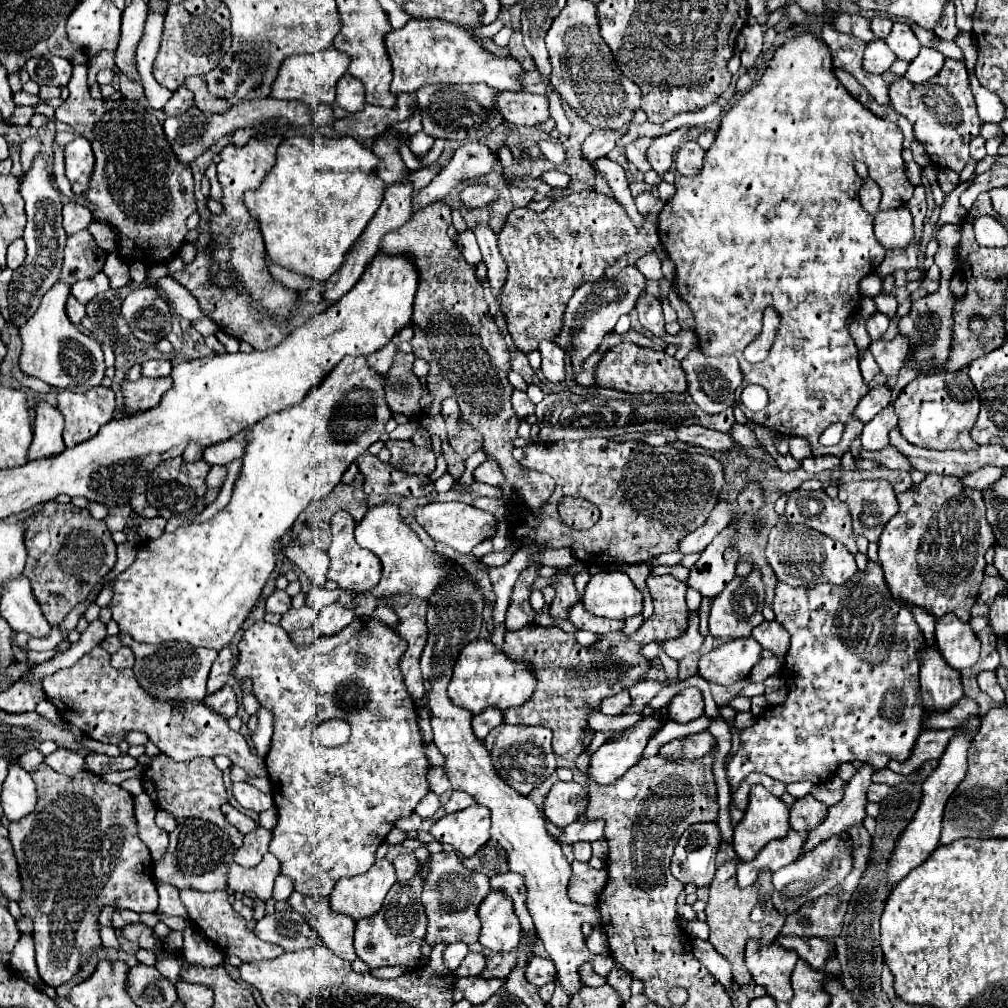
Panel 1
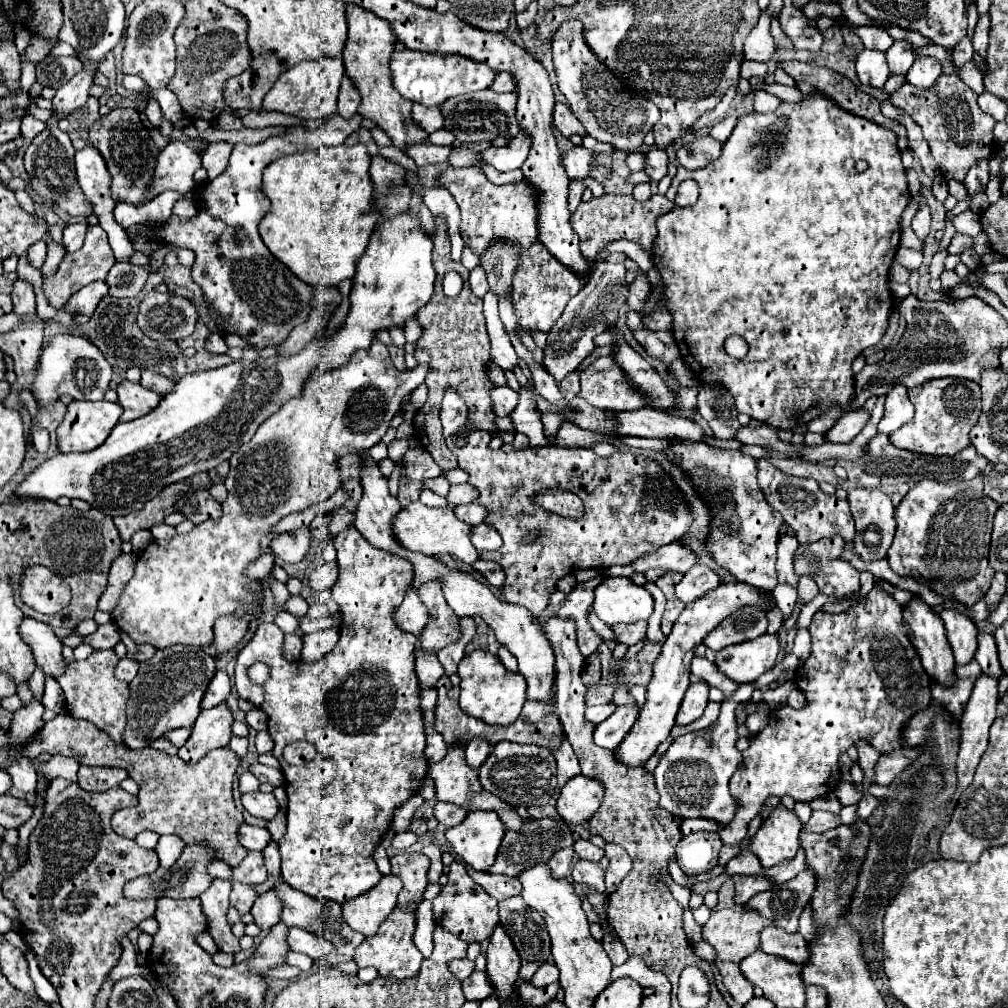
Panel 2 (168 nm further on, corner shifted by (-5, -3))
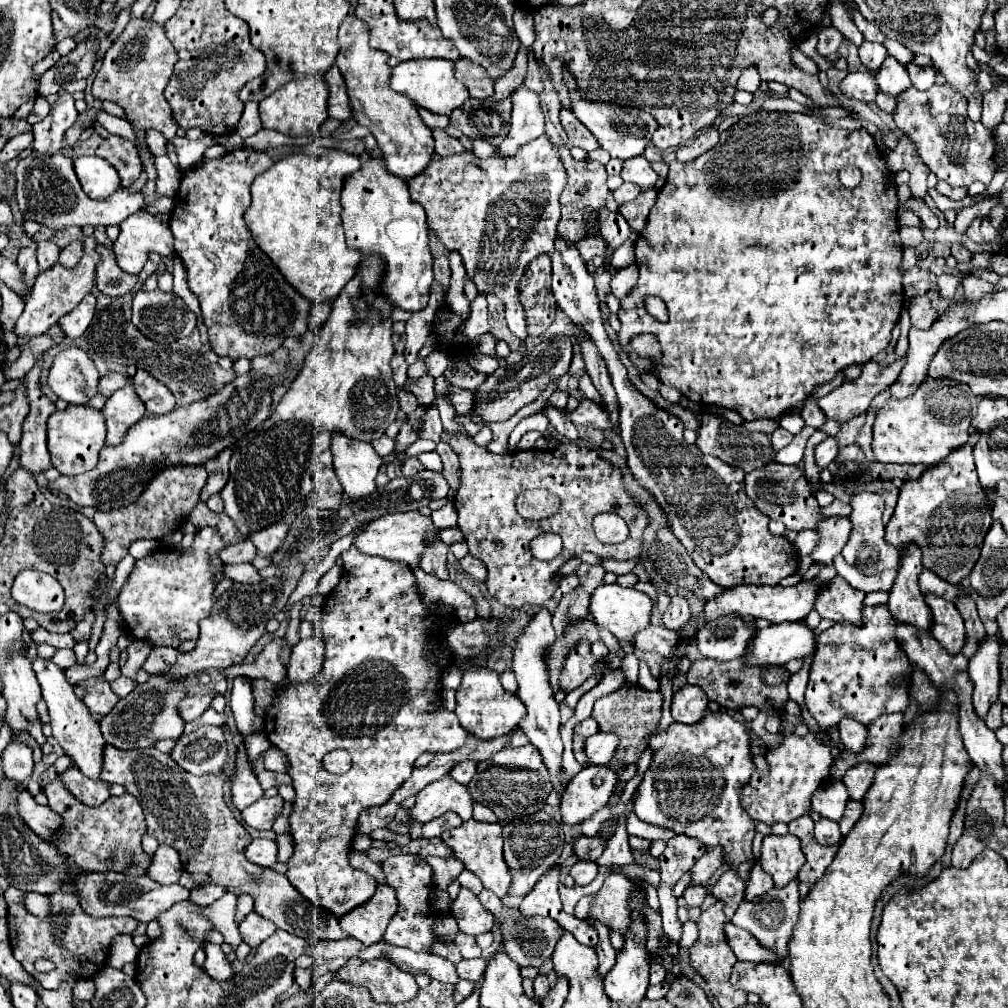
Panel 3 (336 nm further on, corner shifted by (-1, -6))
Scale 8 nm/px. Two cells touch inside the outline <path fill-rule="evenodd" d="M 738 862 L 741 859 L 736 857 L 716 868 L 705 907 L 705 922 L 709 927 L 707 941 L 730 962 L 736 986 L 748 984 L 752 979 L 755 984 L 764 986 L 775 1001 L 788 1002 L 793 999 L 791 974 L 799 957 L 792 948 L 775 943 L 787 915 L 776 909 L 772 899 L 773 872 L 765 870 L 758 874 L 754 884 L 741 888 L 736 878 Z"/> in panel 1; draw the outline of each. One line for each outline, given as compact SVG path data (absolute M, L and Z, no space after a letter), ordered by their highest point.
M739 857L726 861L716 868L714 879L709 886L710 899L707 901L705 912L706 924L709 927L708 942L726 959L732 966L732 976L736 986L748 984L751 981L751 973L745 965L745 945L750 939L770 944L775 942L779 935L787 915L776 909L772 899L773 872L765 870L758 874L757 881L746 888L738 885L736 870Z
M750 939L745 945L745 965L755 984L764 986L777 1002L793 999L791 974L799 959L792 948L778 943L764 944Z

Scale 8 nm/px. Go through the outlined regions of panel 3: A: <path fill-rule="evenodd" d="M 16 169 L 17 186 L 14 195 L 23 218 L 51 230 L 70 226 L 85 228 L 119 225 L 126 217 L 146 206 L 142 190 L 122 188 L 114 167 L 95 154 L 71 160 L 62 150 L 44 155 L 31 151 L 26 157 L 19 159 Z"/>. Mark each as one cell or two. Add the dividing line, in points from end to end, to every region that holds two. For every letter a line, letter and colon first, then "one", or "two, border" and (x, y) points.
A: two, border (72, 160), (78, 183), (82, 190), (91, 198), (104, 198), (121, 188)

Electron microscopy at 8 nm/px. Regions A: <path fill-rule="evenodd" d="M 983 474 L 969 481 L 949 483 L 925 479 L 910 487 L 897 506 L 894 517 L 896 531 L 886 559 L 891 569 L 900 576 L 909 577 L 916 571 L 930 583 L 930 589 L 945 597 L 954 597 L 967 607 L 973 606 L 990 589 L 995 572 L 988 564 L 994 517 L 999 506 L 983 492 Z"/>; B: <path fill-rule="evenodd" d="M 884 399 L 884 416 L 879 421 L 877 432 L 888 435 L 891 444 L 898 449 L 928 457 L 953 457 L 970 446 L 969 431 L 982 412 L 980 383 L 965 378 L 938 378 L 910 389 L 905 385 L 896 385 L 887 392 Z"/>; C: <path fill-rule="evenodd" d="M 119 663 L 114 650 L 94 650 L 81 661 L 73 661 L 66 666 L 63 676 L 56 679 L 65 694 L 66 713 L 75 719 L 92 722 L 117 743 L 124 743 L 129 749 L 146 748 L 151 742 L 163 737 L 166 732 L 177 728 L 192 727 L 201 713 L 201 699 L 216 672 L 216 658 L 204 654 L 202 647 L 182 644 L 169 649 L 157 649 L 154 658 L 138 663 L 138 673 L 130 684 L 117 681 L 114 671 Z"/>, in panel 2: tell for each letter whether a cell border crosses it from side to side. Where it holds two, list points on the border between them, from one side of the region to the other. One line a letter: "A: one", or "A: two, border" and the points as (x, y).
A: one
B: two, border (908, 389), (907, 396), (913, 407), (913, 415), (897, 429), (887, 434)
C: two, border (128, 685), (125, 722), (121, 735), (124, 742)

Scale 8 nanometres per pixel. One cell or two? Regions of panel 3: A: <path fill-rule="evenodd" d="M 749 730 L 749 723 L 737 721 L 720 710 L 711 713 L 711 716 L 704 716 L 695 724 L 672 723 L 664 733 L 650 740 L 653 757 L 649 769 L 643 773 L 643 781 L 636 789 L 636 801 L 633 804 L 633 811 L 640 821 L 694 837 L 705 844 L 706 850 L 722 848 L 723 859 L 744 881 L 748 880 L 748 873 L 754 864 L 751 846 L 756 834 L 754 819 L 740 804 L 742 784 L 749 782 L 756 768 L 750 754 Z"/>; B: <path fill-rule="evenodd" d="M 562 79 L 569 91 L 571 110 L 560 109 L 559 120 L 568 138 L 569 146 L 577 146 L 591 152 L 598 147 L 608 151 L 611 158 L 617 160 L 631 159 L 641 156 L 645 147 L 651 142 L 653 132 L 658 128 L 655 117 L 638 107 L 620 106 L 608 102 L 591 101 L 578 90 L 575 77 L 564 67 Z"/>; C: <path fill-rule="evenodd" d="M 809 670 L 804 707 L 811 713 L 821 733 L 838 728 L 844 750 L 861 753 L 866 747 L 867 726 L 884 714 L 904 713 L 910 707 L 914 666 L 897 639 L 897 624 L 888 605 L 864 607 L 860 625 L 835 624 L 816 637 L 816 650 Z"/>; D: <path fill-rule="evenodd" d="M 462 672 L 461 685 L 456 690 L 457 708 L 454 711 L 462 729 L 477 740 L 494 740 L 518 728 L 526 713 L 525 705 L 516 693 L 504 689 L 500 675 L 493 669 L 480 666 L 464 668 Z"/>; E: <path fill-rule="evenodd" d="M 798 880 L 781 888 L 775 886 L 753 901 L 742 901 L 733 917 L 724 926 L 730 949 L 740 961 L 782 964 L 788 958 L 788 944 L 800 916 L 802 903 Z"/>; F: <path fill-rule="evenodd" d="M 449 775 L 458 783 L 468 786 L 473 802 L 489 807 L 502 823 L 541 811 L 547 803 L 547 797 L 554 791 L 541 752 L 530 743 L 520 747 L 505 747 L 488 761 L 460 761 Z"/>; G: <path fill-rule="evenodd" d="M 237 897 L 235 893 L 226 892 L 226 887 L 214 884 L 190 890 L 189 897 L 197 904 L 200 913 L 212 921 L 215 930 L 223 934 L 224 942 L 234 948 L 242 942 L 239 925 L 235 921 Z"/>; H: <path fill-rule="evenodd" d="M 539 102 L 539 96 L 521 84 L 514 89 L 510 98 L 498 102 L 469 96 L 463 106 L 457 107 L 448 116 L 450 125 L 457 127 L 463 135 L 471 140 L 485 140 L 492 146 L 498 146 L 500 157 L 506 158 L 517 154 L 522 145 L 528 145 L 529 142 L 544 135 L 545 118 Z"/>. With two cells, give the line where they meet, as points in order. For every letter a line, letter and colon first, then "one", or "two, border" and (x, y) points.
A: one
B: two, border (571, 110), (572, 114), (596, 138), (599, 146)
C: two, border (866, 726), (857, 720), (845, 717), (838, 727)
D: one
E: two, border (730, 921), (733, 925), (741, 926), (748, 930), (766, 948), (771, 949), (784, 961)
F: two, border (479, 762), (474, 774), (468, 785)
G: two, border (225, 891), (207, 906), (198, 906)
H: two, border (510, 98), (510, 127), (498, 146)

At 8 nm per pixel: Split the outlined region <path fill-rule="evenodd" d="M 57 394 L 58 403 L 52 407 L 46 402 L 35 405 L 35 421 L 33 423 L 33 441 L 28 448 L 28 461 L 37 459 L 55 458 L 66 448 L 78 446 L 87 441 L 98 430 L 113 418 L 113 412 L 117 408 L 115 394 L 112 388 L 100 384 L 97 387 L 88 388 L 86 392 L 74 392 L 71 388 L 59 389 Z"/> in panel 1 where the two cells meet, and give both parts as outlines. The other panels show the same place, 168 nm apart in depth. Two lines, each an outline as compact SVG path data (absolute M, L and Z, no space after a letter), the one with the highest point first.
M100 384L86 392L74 392L71 388L59 389L57 411L64 418L63 441L72 448L87 441L113 418L117 408L112 388Z
M46 402L35 405L33 441L28 448L28 461L55 458L65 447L63 441L64 418L57 408Z

